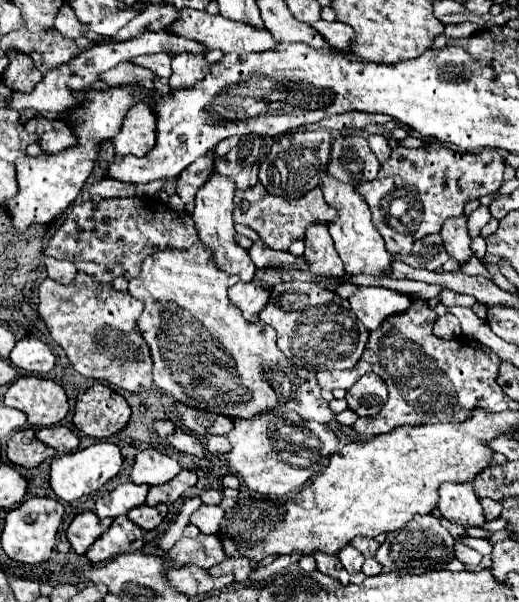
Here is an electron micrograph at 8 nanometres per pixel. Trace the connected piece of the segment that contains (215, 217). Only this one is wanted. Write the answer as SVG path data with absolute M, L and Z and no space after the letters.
M212 171L212 177L208 177L208 181L196 191L196 201L194 201L196 207L194 207L192 219L196 223L200 241L214 251L214 259L224 273L238 275L242 279L254 279L256 265L252 263L248 251L242 249L240 245L236 245L236 241L234 241L234 221L232 221L234 189L236 189L236 185L230 177L224 177L220 173Z

